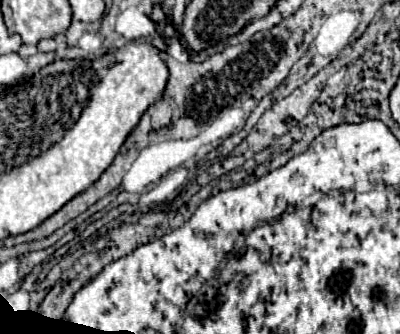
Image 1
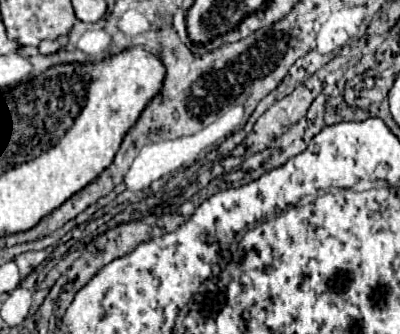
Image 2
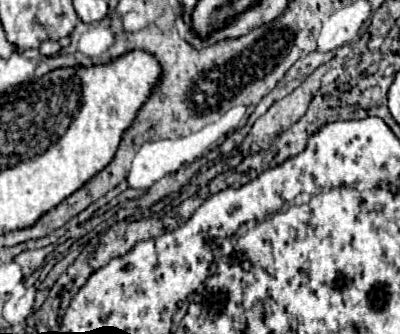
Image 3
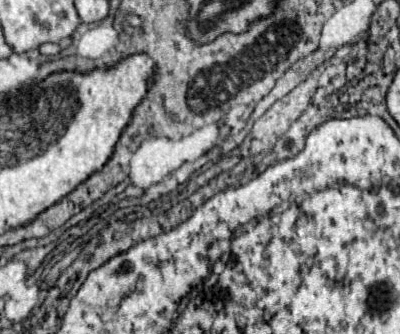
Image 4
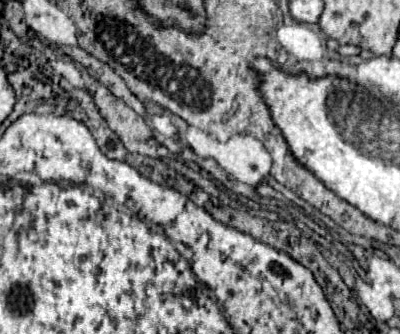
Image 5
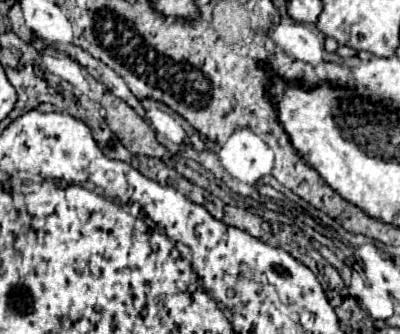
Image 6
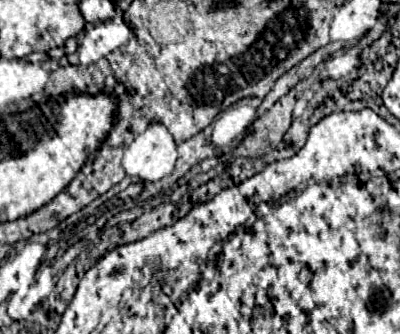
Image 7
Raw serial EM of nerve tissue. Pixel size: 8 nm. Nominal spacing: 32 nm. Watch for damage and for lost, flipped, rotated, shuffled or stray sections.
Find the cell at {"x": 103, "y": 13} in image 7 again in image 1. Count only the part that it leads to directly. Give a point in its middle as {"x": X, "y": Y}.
{"x": 88, "y": 6}

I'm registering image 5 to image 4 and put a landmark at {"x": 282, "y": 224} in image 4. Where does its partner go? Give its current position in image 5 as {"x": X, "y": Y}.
{"x": 117, "y": 224}

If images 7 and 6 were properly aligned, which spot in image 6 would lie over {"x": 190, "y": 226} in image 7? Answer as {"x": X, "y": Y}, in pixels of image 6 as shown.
{"x": 209, "y": 226}

